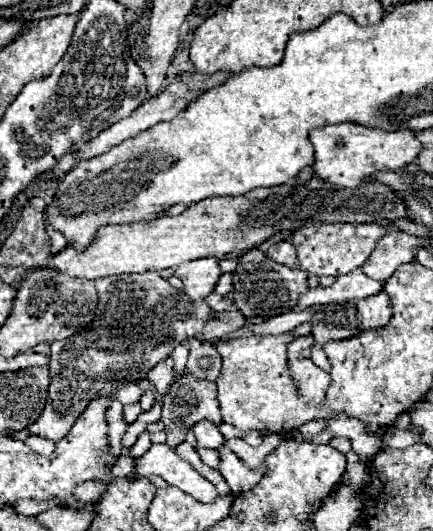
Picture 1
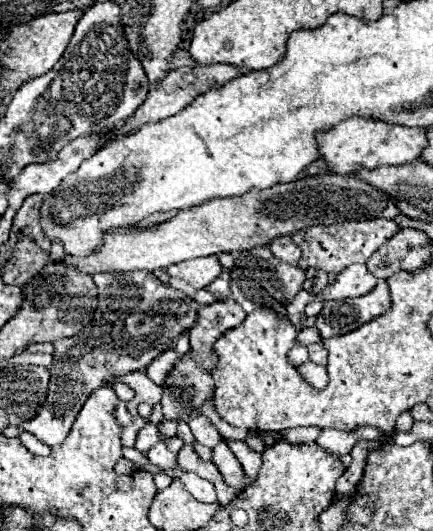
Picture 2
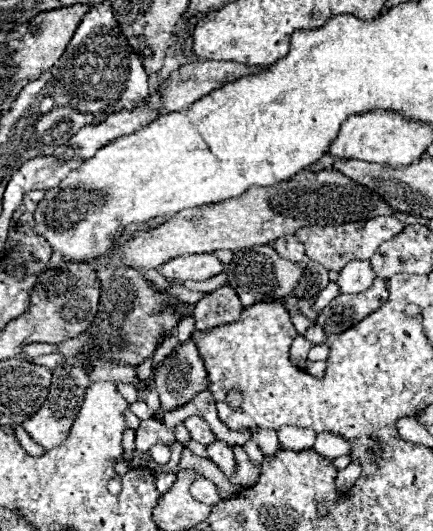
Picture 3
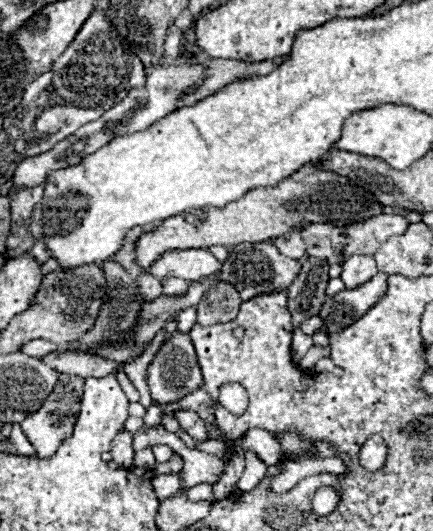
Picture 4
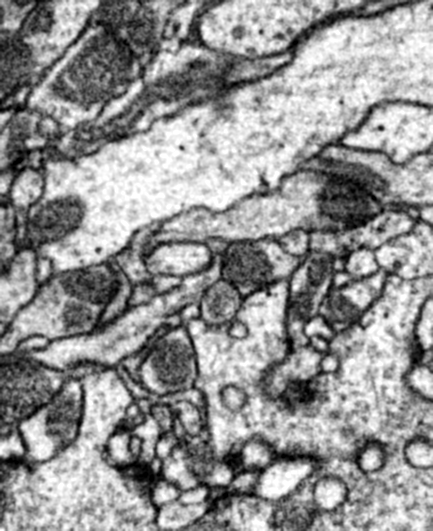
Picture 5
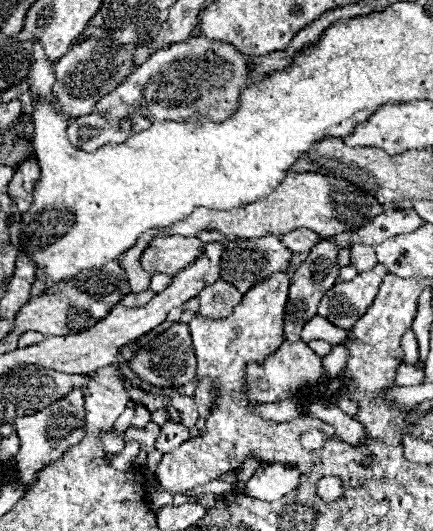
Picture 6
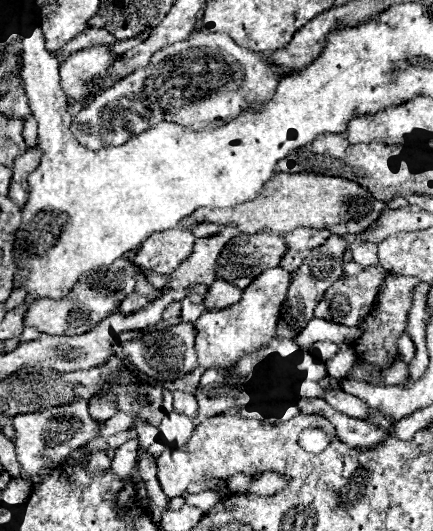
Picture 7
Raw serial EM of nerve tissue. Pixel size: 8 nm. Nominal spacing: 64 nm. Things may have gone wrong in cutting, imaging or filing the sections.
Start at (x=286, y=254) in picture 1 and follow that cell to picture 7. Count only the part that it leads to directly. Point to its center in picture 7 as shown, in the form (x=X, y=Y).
(x=302, y=239)

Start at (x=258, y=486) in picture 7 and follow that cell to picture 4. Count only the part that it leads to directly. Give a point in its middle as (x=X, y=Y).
(x=293, y=471)

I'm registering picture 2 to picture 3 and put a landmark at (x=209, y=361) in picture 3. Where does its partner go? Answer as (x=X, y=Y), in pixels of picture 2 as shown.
(x=209, y=361)

